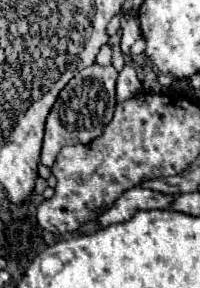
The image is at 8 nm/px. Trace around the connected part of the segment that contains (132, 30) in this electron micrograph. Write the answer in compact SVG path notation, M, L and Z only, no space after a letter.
M128 18L122 26L122 40L120 40L120 48L126 54L130 50L130 46L140 38L140 26L138 26L138 18Z

